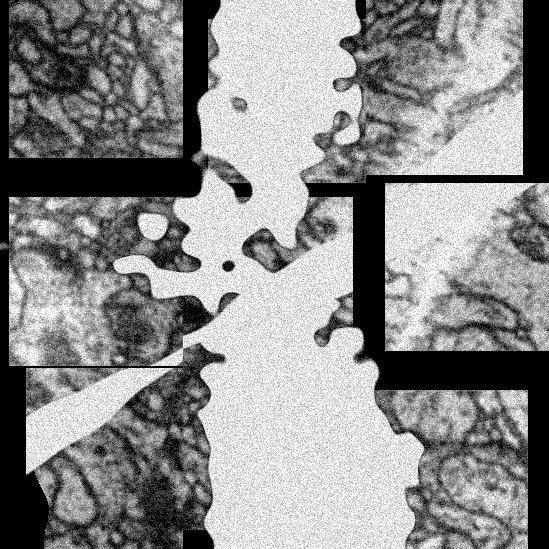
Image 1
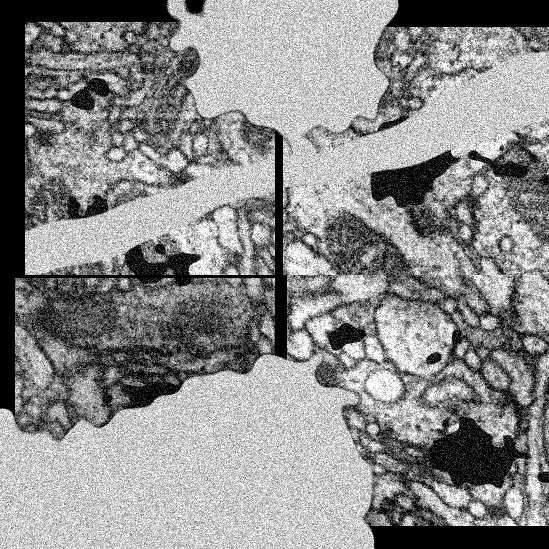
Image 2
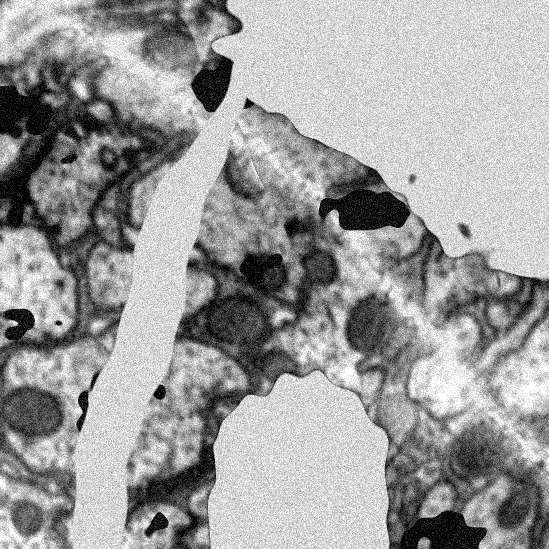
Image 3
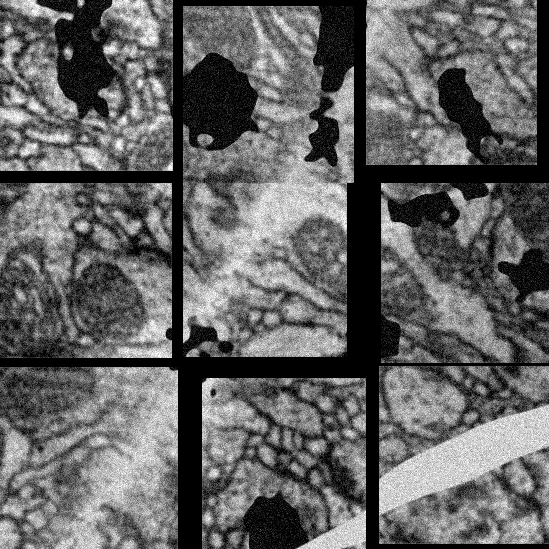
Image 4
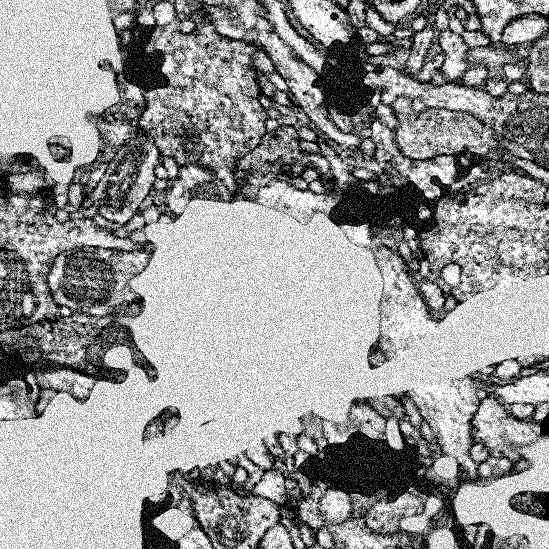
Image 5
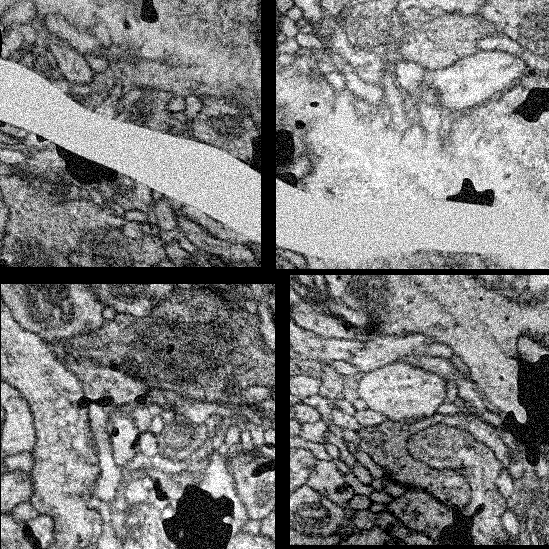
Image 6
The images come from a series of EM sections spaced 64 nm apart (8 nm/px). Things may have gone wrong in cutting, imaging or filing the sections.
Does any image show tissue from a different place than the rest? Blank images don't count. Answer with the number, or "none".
3

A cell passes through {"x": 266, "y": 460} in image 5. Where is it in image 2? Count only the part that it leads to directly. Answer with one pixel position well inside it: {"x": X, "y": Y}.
{"x": 300, "y": 346}

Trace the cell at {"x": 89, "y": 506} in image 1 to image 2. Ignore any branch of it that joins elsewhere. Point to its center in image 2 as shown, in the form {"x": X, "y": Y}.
{"x": 39, "y": 372}

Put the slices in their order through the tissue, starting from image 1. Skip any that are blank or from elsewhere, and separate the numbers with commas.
1, 6, 5, 2, 4

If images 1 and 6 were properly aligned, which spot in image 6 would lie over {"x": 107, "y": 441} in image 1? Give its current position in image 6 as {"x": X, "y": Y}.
{"x": 60, "y": 377}

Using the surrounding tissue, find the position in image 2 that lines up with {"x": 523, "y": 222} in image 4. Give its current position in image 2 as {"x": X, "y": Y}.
{"x": 508, "y": 198}

